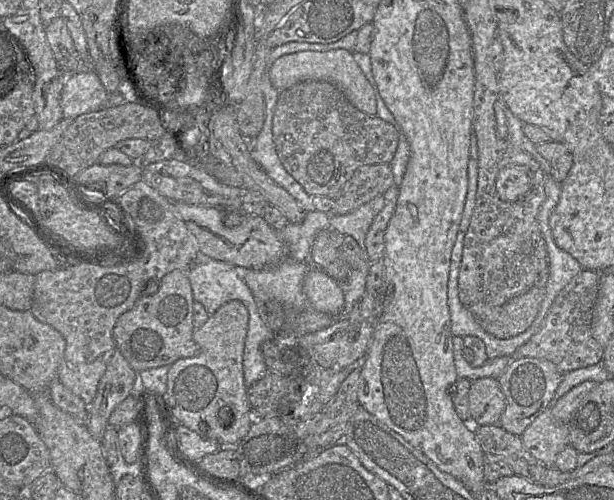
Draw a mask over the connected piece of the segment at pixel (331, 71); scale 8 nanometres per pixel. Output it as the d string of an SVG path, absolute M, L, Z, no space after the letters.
M348 50L303 51L283 55L273 63L269 75L271 84L278 92L283 92L307 80L332 82L356 109L370 116L376 115L377 106L374 89L354 60L353 53Z

